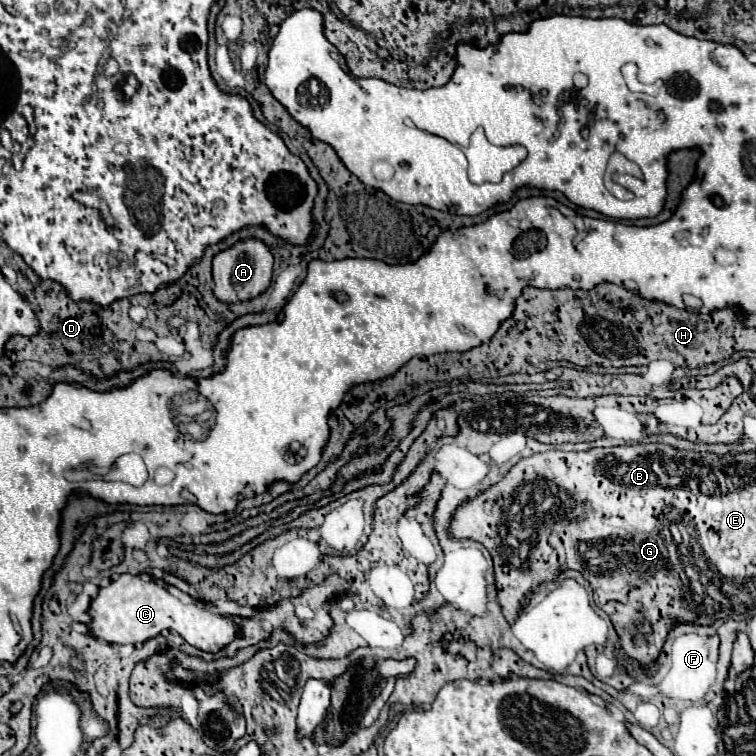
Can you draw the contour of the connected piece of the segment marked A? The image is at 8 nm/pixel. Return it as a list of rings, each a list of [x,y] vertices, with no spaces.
[[[257,240],[237,242],[233,248],[219,252],[213,258],[213,280],[215,280],[213,294],[219,302],[225,304],[245,302],[263,294],[271,284],[271,276],[273,276],[273,256],[269,248]]]

